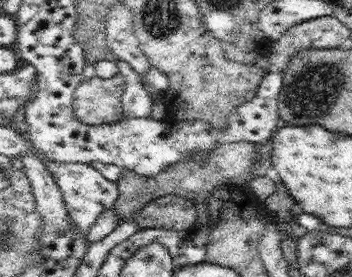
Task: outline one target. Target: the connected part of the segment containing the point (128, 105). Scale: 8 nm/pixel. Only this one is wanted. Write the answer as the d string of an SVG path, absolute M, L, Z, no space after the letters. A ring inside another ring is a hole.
M116 60L119 73L121 73L126 82L127 87L121 97L122 111L124 116L145 118L151 114L153 108L153 100L150 92L145 88L137 71L124 60Z

